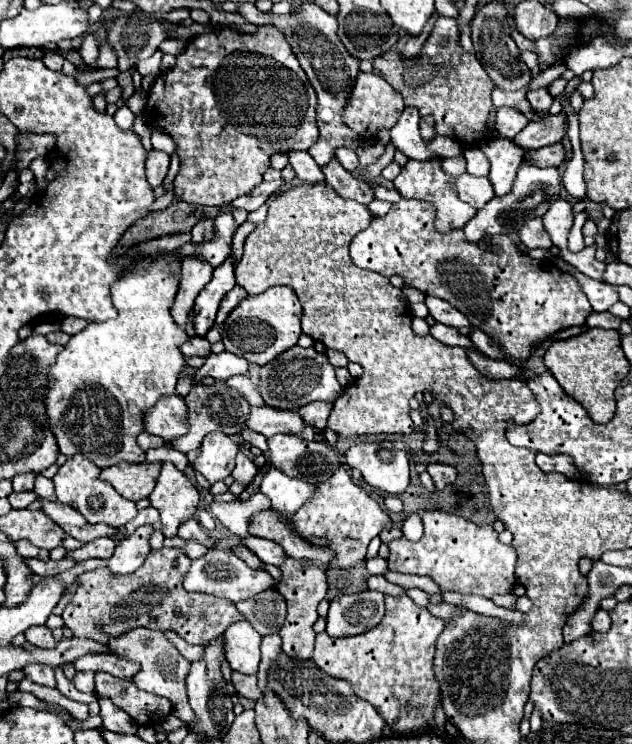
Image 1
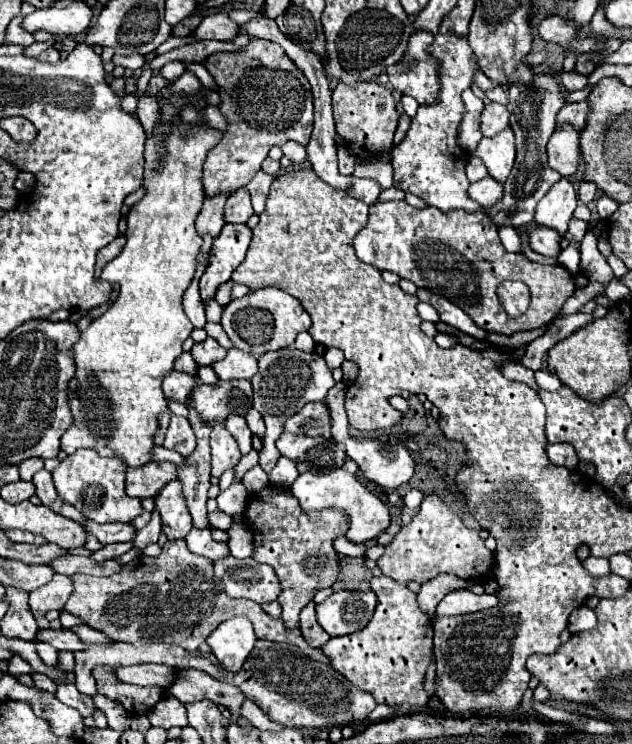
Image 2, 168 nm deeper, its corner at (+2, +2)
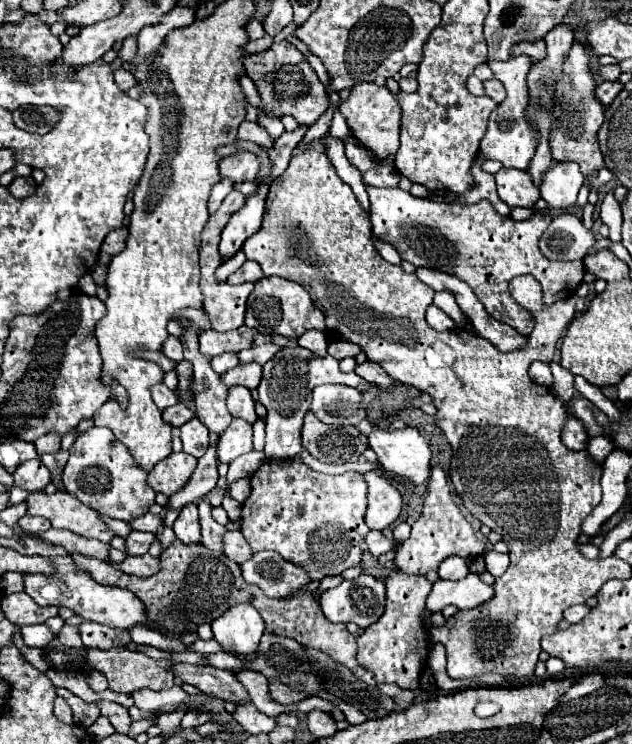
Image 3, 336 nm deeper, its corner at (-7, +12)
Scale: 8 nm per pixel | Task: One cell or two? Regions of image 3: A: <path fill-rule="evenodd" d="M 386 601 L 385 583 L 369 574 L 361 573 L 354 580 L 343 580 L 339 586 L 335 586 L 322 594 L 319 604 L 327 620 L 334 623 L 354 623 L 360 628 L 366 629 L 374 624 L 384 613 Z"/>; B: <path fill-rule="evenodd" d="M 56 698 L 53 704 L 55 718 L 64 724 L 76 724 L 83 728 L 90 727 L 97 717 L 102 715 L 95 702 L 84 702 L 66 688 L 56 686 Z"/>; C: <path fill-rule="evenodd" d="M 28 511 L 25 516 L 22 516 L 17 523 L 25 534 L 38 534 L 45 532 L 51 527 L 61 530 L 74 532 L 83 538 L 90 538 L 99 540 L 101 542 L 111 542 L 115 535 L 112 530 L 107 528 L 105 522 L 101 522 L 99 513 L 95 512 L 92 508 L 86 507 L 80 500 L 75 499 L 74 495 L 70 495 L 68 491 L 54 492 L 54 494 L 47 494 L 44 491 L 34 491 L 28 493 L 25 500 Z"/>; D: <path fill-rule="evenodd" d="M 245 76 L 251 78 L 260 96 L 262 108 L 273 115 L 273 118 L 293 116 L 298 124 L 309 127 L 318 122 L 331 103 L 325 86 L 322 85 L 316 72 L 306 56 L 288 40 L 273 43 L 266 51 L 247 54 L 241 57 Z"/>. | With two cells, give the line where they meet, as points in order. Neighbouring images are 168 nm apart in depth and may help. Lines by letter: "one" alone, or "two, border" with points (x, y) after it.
A: one
B: two, border (56, 695), (60, 695), (71, 708), (74, 723)
C: two, border (27, 513), (45, 517), (51, 526)
D: one

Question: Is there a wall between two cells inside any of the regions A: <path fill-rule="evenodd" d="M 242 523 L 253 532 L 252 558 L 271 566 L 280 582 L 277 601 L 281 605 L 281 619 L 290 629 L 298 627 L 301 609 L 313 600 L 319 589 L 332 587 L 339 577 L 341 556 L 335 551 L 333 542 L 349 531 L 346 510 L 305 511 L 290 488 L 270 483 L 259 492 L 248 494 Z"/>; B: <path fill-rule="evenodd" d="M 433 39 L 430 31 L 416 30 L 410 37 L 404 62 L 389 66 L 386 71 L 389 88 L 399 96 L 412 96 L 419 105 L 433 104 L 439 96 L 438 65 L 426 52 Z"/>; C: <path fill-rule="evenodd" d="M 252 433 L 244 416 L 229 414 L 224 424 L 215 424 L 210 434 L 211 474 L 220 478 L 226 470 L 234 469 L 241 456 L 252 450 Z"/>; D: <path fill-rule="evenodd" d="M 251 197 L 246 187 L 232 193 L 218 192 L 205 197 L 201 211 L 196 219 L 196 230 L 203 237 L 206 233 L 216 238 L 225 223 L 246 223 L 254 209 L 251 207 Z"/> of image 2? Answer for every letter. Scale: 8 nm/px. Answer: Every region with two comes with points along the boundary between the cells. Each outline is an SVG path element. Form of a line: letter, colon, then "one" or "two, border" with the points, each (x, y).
A: one
B: one
C: two, border (224, 424), (225, 428), (234, 438), (241, 455)
D: two, border (231, 193), (223, 207), (223, 219), (226, 222)

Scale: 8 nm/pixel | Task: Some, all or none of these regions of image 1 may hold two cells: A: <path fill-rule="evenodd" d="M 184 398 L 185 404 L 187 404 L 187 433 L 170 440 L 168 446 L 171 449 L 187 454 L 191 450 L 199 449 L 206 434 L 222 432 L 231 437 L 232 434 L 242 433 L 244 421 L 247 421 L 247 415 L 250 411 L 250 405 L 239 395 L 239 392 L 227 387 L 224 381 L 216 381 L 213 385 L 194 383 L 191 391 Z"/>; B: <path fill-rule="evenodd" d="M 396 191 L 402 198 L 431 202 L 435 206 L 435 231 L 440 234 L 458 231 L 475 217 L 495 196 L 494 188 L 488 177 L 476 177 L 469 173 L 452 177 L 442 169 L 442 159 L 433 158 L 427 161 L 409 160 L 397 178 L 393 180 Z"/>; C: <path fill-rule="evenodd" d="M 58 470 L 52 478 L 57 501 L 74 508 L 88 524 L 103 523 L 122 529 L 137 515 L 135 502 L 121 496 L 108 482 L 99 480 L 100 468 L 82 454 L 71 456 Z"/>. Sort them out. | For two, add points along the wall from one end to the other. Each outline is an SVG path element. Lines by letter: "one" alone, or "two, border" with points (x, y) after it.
A: one
B: two, border (453, 178), (449, 182), (451, 189), (460, 200), (466, 201), (477, 210)
C: one

